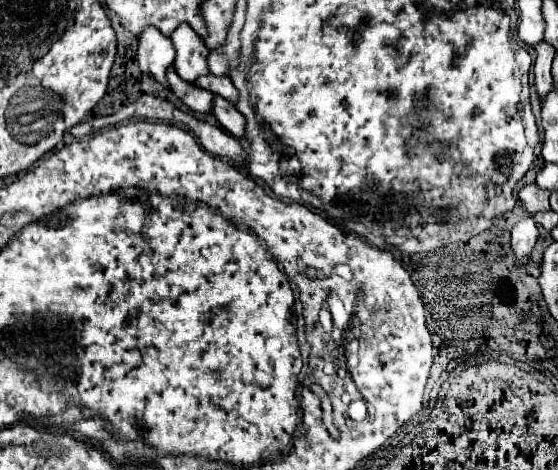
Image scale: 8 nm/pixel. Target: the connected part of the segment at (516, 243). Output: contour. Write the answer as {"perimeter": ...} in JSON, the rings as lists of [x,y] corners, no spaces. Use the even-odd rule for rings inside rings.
{"perimeter":[[[525,217],[521,219],[513,231],[511,231],[511,247],[513,247],[513,253],[515,253],[515,263],[517,265],[525,265],[531,257],[531,251],[535,247],[535,241],[537,241],[537,225],[533,221],[533,217]]]}

